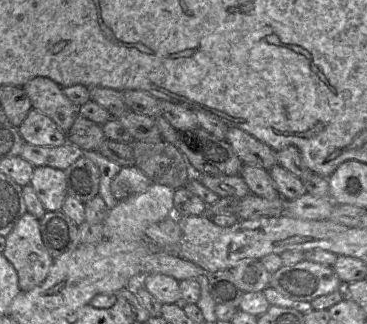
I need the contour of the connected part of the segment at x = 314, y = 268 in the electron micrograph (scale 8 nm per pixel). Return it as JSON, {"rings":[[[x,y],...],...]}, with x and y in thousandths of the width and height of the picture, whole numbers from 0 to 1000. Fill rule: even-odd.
{"rings":[[[834,799],[798,818],[771,818],[736,852],[736,883],[777,917],[842,944],[858,920],[935,892],[935,873],[907,821]]]}

